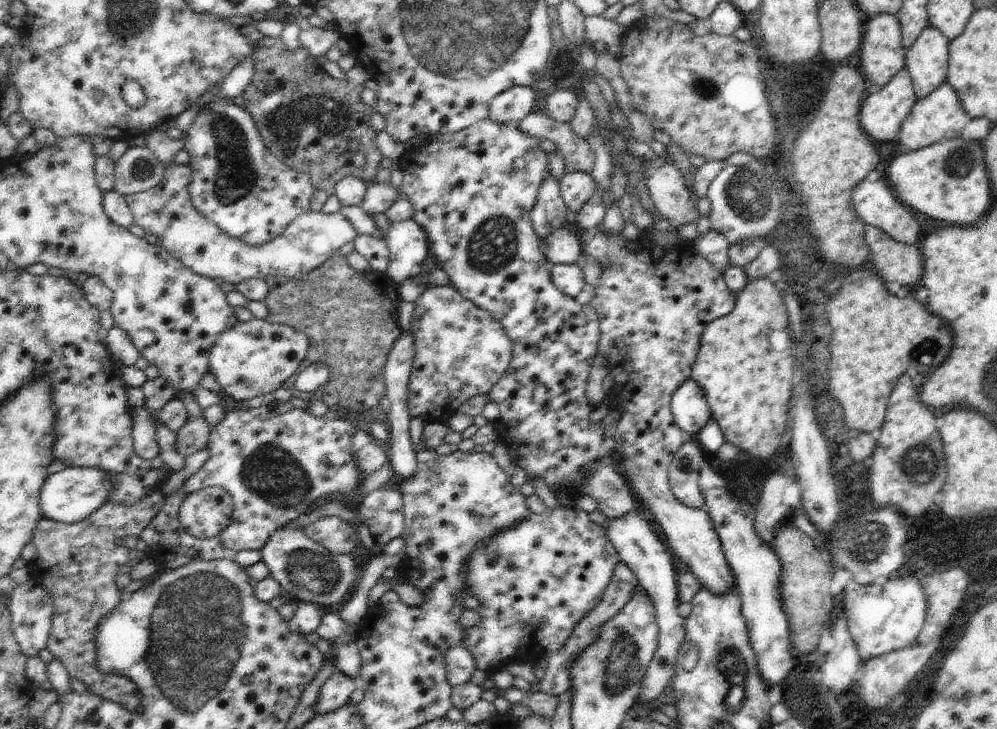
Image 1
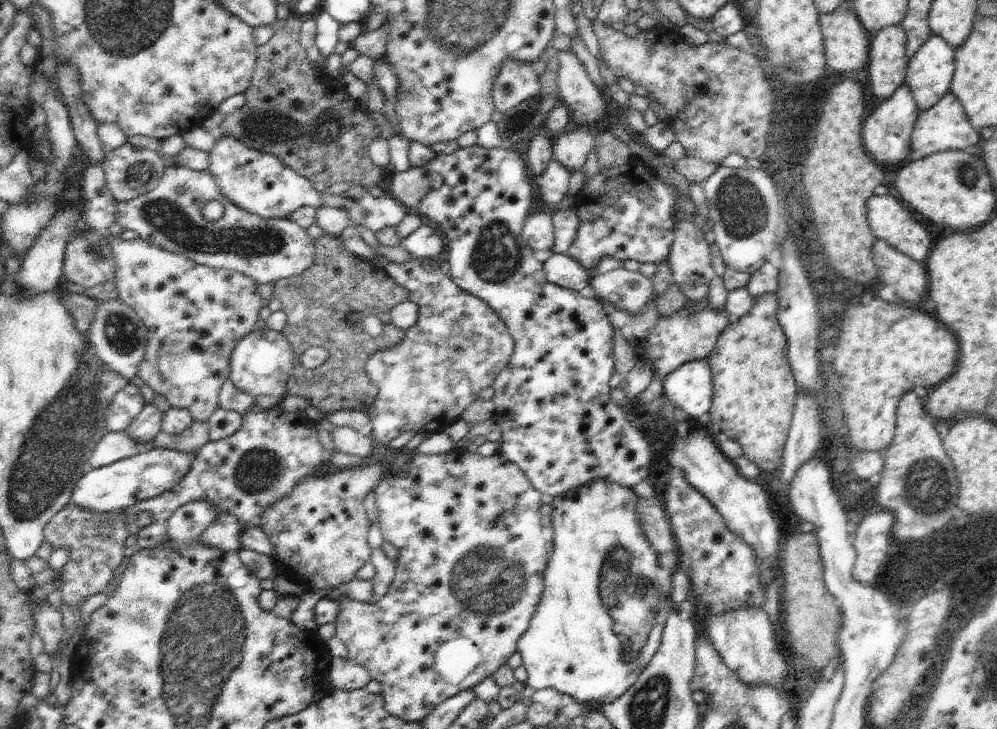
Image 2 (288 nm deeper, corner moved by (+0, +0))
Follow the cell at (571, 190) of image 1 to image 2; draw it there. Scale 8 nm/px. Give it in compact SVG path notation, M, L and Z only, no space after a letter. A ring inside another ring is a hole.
M551 160L545 168L545 174L541 178L533 178L537 198L541 198L549 206L561 202L569 194L571 176L573 176L571 170L567 170L557 160Z

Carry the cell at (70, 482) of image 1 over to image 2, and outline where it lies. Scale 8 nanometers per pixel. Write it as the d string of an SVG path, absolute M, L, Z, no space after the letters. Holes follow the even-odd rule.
M153 448L151 452L119 460L99 470L91 470L87 476L83 476L77 482L71 504L95 514L111 514L111 512L123 512L147 500L155 500L157 496L161 496L163 492L169 492L183 480L183 476L189 472L193 464L193 458L195 454Z

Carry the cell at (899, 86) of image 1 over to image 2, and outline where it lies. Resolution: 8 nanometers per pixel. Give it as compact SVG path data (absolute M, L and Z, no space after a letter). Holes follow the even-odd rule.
M899 86L893 96L889 96L883 104L879 104L865 120L863 120L863 128L861 128L861 142L865 152L879 164L879 166L903 166L909 160L909 152L911 152L911 132L913 132L913 124L917 120L917 116L921 114L921 110L917 108L913 94L909 90L909 86Z

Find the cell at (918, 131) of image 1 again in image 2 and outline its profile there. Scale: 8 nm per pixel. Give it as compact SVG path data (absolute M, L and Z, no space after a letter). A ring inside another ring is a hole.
M947 92L937 104L933 104L929 110L925 110L917 116L917 120L913 124L913 132L911 132L911 150L923 158L927 158L931 154L947 152L947 150L963 152L965 148L977 144L979 138L981 136L977 134L977 130L969 122L969 118L965 116L961 102L955 98L955 94Z

